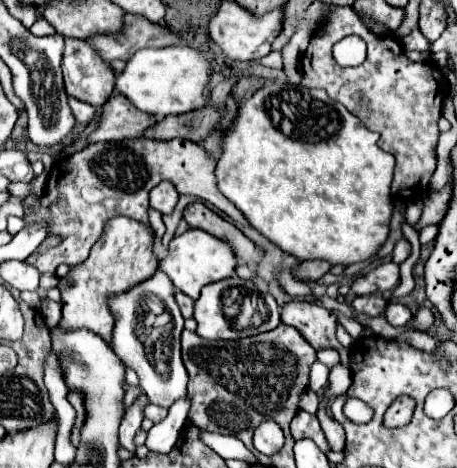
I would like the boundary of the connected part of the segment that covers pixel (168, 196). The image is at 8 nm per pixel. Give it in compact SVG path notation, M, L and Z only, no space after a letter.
M161 181L149 193L149 207L159 211L161 215L169 215L173 211L173 207L175 207L177 199L179 199L179 193L175 191L175 187L169 181Z

